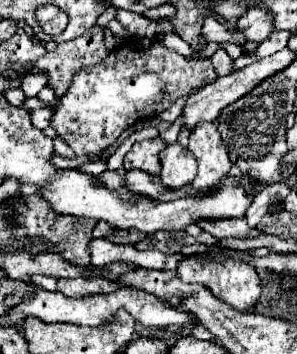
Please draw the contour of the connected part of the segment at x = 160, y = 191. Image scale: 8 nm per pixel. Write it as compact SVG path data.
M124 171L124 187L132 193L138 195L150 195L152 199L178 199L178 195L174 195L174 191L166 191L166 187L162 187L158 175L150 175L146 171Z

